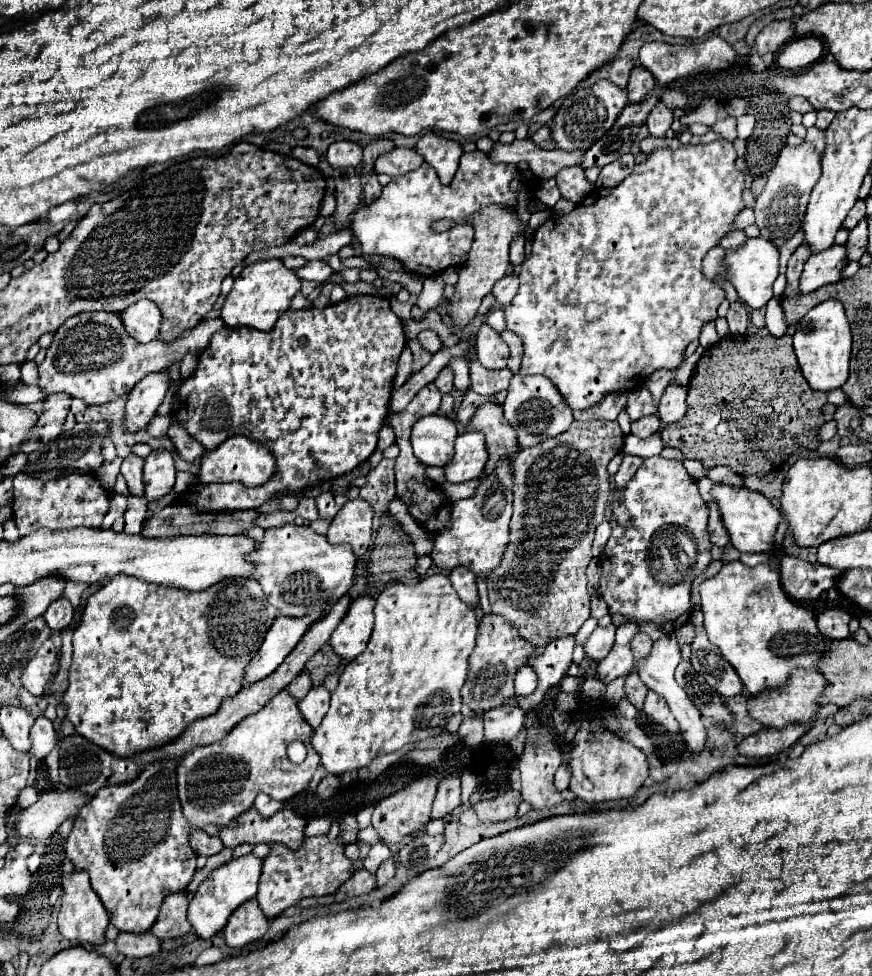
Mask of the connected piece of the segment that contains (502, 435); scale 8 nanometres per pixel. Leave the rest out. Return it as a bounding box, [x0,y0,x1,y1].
[464,402,518,472]

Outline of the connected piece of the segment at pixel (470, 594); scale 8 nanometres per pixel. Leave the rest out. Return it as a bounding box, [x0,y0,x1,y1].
[448,566,478,606]

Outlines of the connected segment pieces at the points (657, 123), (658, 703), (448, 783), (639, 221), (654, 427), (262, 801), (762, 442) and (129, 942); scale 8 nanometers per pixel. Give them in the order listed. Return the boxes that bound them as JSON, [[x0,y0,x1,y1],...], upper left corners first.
[[646,102,672,138],[644,692,678,736],[432,776,460,818],[504,140,744,410],[632,414,660,438],[254,794,284,818],[660,336,826,474],[116,932,160,958]]

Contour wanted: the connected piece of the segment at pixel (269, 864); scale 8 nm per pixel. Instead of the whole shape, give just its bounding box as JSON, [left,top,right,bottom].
[256,834,354,918]

